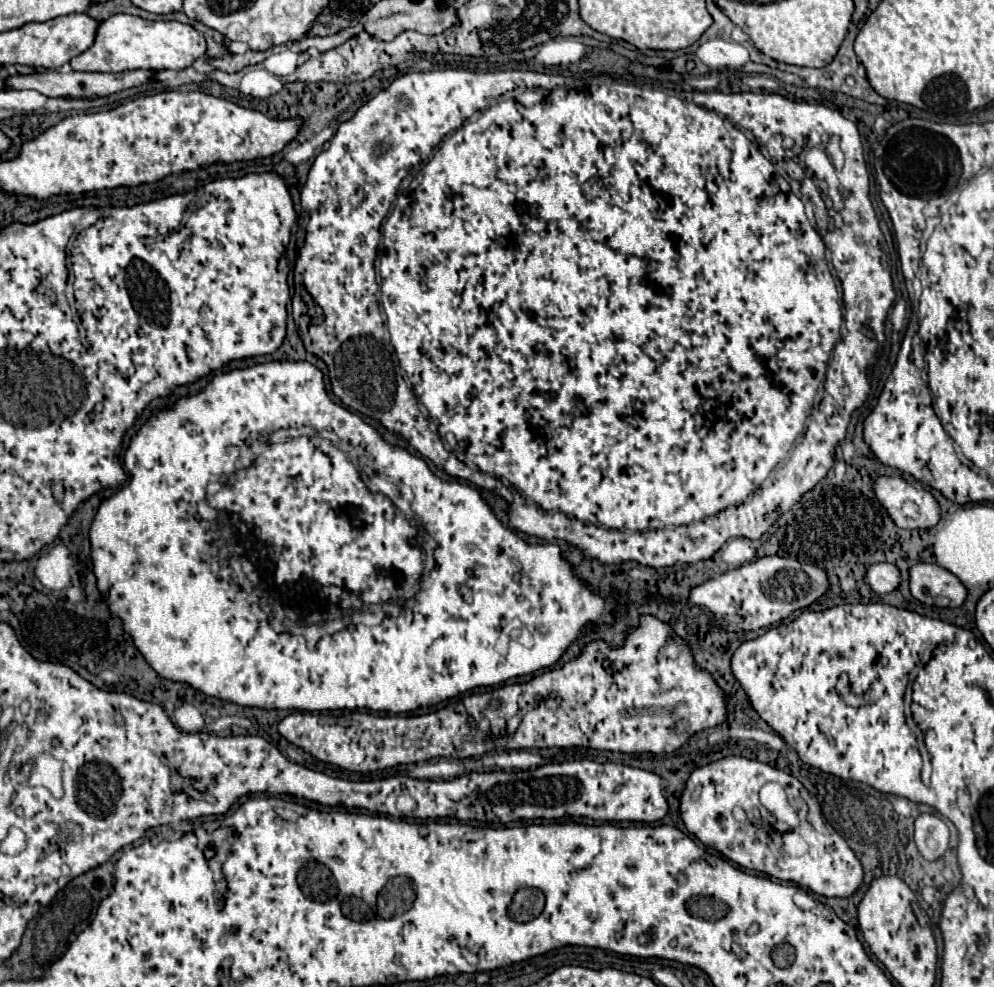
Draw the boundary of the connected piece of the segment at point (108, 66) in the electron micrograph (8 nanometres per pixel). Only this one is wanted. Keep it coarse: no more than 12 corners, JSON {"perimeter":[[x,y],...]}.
{"perimeter":[[116,14],[72,70],[184,70],[204,36],[176,20]]}

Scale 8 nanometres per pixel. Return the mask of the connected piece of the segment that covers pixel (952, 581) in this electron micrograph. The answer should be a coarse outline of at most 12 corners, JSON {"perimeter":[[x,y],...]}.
{"perimeter":[[938,564],[910,570],[912,596],[938,608],[966,602],[966,586]]}

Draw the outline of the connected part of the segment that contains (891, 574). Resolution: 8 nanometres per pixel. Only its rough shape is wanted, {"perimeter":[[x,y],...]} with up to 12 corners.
{"perimeter":[[874,564],[866,582],[874,592],[888,594],[900,586],[894,564]]}

